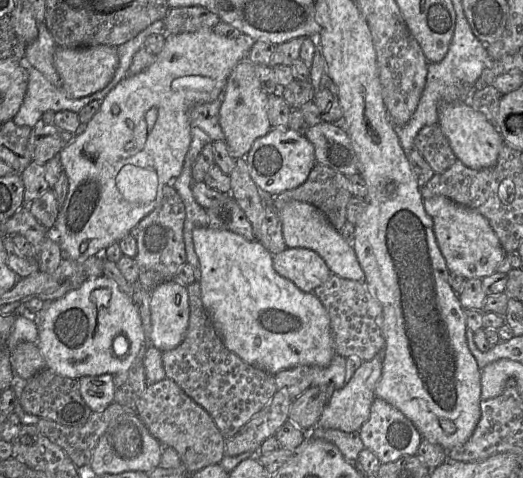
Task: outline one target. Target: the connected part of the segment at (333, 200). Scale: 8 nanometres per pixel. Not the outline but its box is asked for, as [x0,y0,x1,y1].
[272,163,352,231]

